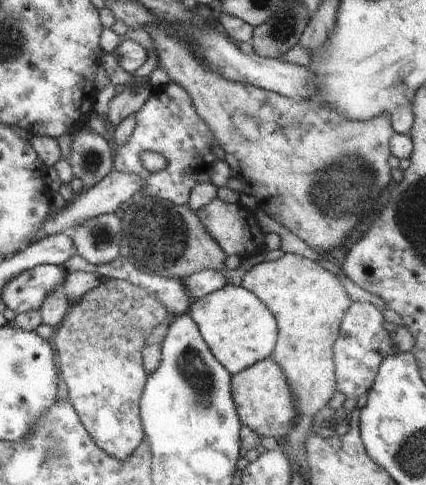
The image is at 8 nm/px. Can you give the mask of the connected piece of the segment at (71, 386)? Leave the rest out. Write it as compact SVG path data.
M109 279L78 300L57 327L53 343L58 351L62 380L68 387L67 398L98 448L118 460L130 458L145 440L138 402L149 375L144 367L145 343L149 334L159 324L169 324L172 316L155 294L122 279Z

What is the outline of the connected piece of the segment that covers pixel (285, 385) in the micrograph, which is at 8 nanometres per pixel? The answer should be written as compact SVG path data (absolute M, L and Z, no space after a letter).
M270 357L231 375L231 389L241 424L248 425L261 438L281 439L299 417L289 383L278 363Z

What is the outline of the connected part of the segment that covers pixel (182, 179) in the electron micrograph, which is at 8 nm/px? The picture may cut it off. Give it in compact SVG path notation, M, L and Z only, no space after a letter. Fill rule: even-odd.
M170 81L165 85L154 85L150 90L148 98L143 105L135 112L137 125L130 136L128 143L123 148L114 148L113 170L121 173L130 173L139 176L144 184L143 187L133 196L134 199L142 195L149 194L162 200L170 201L177 205L187 205L190 196L190 190L200 182L210 181L210 172L212 166L218 159L213 153L213 149L219 146L219 142L215 139L214 133L210 127L202 120L195 111L192 99L187 94L183 86ZM144 150L152 150L158 152L166 158L168 166L162 172L152 174L148 172L142 164L138 155Z

